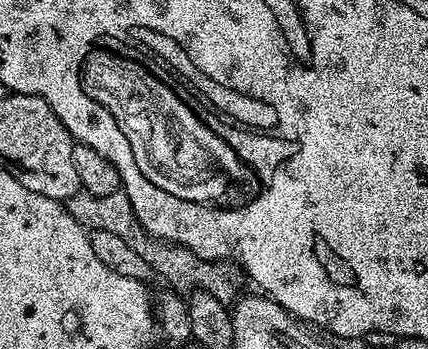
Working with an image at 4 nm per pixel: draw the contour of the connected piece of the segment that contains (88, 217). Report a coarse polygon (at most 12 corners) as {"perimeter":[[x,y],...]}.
{"perimeter":[[126,193],[65,202],[90,231],[110,231],[180,295],[223,301],[223,273],[139,226]]}

